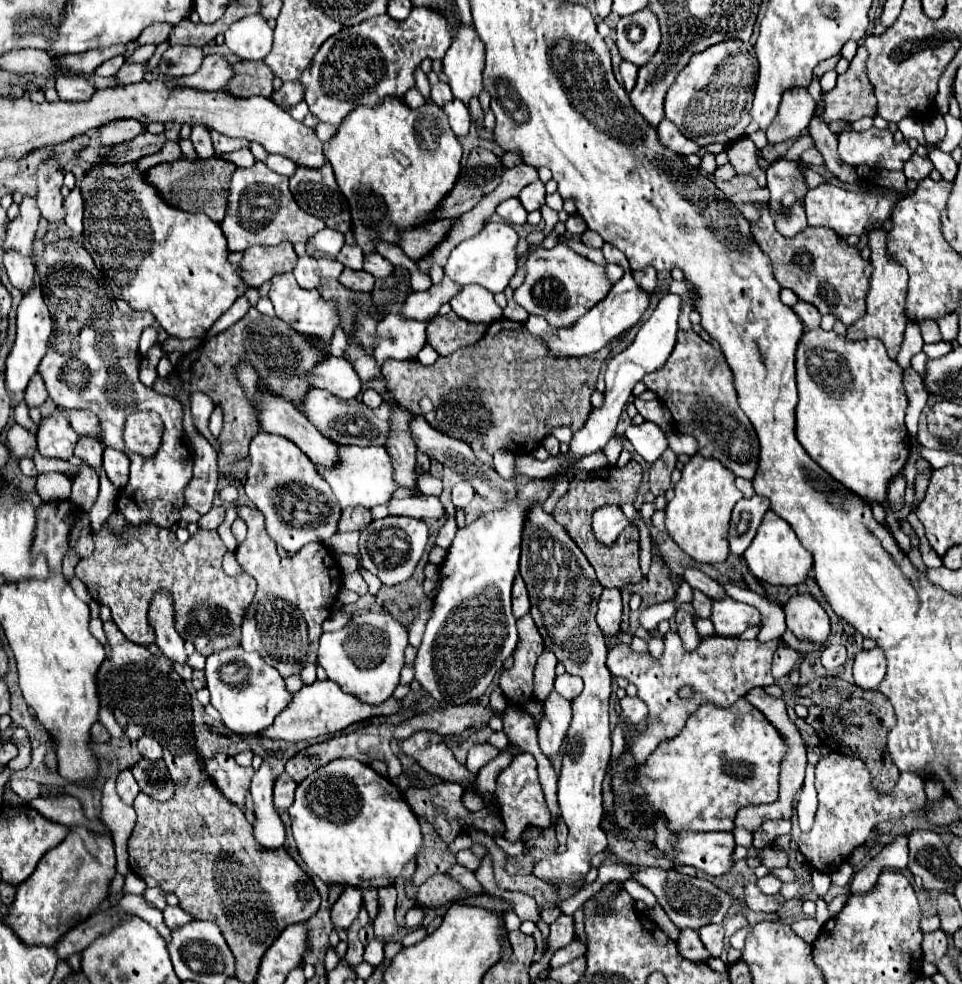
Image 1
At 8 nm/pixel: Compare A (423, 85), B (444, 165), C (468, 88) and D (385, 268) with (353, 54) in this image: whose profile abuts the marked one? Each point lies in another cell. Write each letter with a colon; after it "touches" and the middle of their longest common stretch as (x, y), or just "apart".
A: touches (413, 74)
B: touches (367, 105)
C: touches (447, 49)
D: apart

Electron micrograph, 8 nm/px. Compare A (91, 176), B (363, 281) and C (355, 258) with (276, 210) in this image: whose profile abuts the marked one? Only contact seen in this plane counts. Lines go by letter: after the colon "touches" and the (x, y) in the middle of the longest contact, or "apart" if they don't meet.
A: touches (224, 236)
B: apart
C: apart

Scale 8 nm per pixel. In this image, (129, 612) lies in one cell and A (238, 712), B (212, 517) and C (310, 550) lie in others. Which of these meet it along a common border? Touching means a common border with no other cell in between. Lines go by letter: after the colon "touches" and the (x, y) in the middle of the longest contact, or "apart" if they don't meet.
A: touches (223, 648)
B: touches (208, 529)
C: touches (249, 604)

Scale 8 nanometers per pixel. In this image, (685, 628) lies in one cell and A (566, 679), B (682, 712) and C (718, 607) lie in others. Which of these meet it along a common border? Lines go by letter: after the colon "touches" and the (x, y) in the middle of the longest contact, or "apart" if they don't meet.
A: apart
B: touches (684, 645)
C: apart

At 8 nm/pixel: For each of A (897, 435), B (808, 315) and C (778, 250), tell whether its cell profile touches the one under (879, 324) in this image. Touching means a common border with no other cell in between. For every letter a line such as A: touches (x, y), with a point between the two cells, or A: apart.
A: touches (872, 337)
B: apart
C: touches (866, 294)

